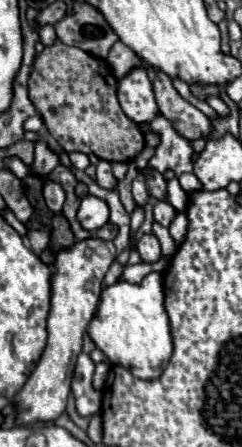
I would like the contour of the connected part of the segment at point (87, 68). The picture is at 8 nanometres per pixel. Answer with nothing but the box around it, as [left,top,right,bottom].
[28,40,146,162]

